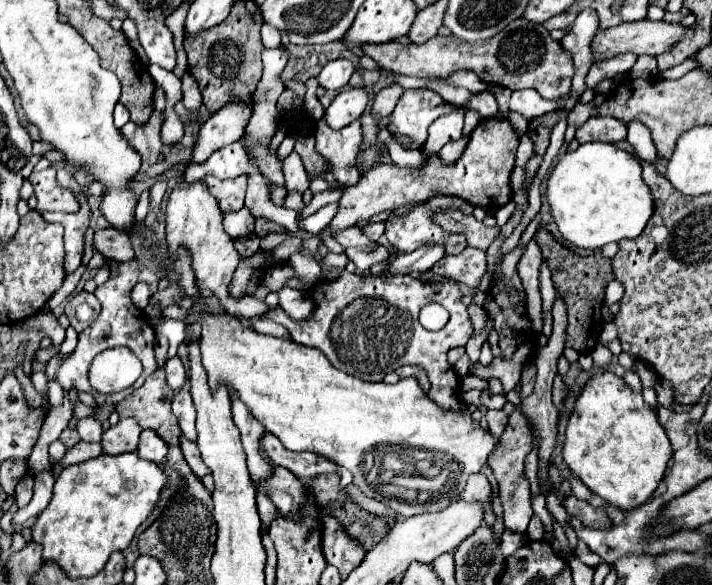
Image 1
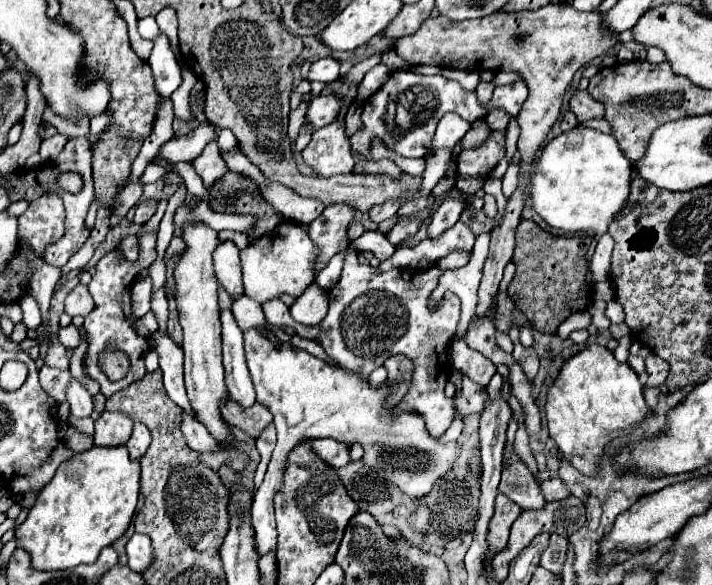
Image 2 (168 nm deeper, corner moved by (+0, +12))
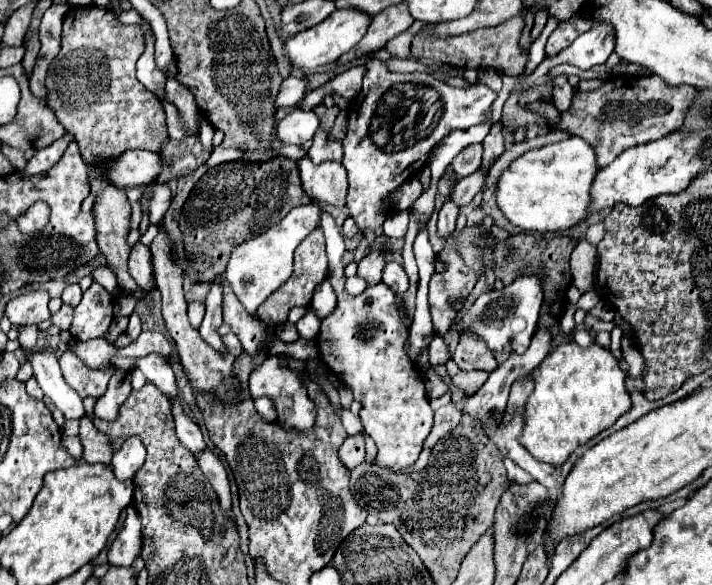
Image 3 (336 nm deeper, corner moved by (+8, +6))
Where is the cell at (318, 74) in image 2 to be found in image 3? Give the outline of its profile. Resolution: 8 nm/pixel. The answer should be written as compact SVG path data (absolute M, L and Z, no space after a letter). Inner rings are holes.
M285 78L281 84L281 92L275 100L275 108L287 108L287 106L297 106L299 100L305 96L307 90L307 78Z

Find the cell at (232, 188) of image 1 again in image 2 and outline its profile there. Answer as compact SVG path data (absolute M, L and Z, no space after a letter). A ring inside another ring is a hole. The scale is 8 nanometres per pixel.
M211 140L203 152L193 160L193 168L197 170L197 174L203 178L203 184L209 186L213 184L213 180L217 180L217 176L221 176L221 172L227 172L227 164L221 160L219 156L219 148L217 148L217 140Z

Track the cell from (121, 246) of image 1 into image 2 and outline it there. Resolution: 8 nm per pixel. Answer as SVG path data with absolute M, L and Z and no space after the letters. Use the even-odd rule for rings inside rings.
M127 236L121 242L121 248L123 248L123 254L129 262L135 262L139 258L139 238L137 236Z

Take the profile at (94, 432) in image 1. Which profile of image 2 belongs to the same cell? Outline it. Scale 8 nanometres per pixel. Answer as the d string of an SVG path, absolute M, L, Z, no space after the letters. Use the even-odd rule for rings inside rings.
M71 378L67 384L67 402L71 406L71 414L77 418L85 418L93 412L93 398L85 390L85 386L75 378Z

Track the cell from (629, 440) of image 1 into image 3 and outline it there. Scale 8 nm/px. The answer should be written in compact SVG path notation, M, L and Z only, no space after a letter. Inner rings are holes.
M573 340L565 342L531 374L535 390L527 398L521 444L541 462L561 466L581 444L613 426L617 418L631 408L631 398L625 386L627 372L621 370L617 358L599 344L581 348Z

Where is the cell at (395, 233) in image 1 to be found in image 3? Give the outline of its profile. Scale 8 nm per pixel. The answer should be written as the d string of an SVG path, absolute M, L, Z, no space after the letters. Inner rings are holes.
M371 250L371 254L367 254L361 262L359 262L359 276L367 280L369 286L381 282L381 270L385 266L385 250Z

